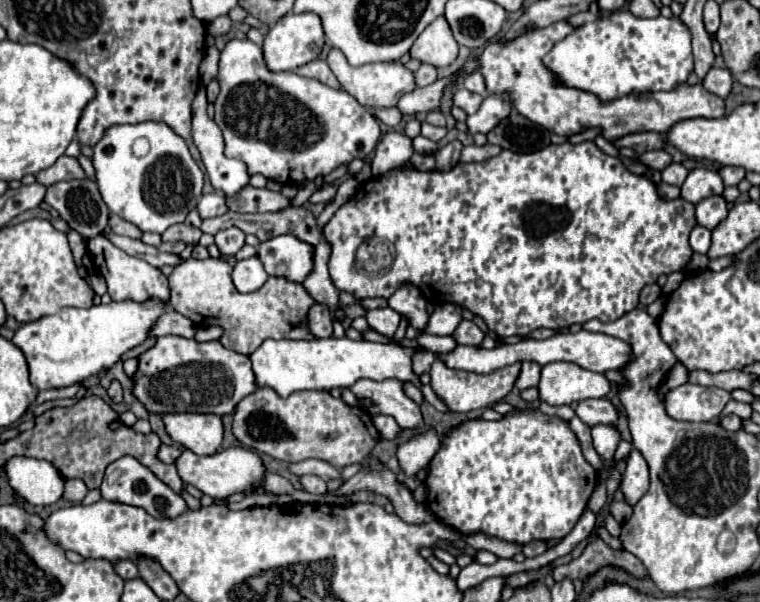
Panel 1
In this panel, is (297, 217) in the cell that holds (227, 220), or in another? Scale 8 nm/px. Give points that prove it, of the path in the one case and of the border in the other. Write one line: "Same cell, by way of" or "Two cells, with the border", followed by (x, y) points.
Same cell, by way of (262, 218)

